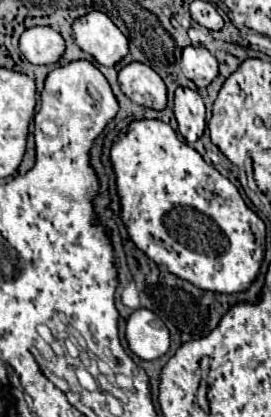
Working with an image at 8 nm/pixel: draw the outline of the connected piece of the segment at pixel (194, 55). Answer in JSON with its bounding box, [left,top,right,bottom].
[180,46,218,88]

